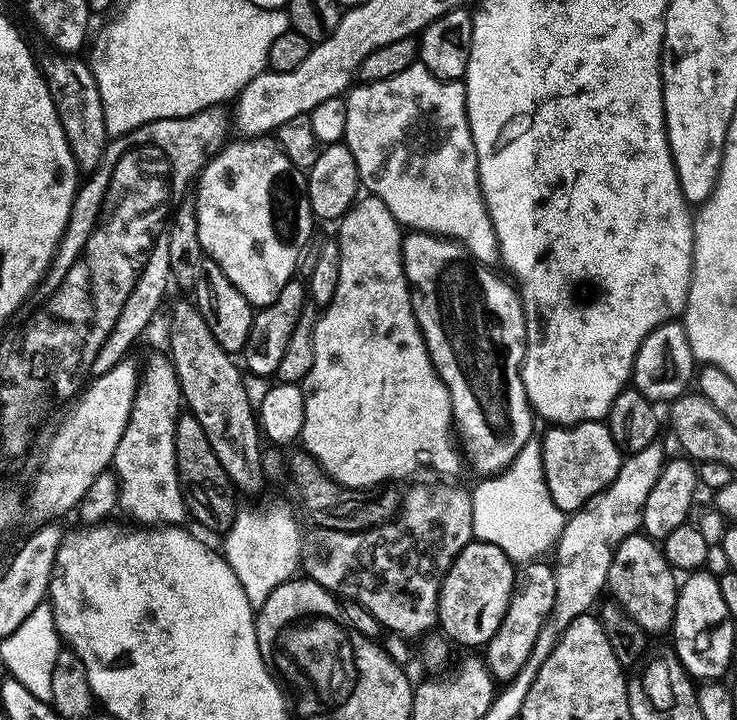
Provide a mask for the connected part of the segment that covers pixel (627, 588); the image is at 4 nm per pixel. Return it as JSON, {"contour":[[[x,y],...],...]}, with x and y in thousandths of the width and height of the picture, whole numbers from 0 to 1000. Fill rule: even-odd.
{"contour":[[[878,742],[851,744],[828,781],[824,821],[830,821],[829,832],[845,844],[848,853],[860,858],[872,878],[905,879],[912,869],[917,851],[917,824],[920,800],[906,776],[902,775],[897,757]]]}

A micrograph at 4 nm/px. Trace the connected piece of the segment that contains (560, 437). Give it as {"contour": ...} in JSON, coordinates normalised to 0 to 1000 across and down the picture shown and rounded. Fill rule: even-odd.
{"contour":[[[813,582],[796,583],[788,589],[749,592],[742,597],[745,600],[737,601],[734,613],[741,675],[746,681],[746,692],[752,692],[752,697],[760,704],[761,711],[775,714],[783,711],[795,697],[801,697],[801,692],[806,692],[806,686],[811,686],[820,678],[830,674],[844,643],[844,629],[833,614],[824,588],[815,586]]]}

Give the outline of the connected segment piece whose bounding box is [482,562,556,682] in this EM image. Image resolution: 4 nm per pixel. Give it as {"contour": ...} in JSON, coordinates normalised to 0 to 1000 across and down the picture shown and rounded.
{"contour":[[[711,781],[700,789],[700,811],[681,858],[681,869],[676,869],[670,886],[665,886],[654,906],[654,915],[662,924],[669,946],[688,947],[703,936],[703,931],[708,931],[714,914],[719,914],[719,903],[725,903],[725,886],[730,886],[730,875],[735,875],[738,861],[752,842],[754,797],[748,782],[738,782]]]}

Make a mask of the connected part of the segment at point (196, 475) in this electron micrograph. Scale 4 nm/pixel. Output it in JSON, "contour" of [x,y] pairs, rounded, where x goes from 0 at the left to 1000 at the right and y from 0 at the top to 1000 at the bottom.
{"contour":[[[250,575],[239,585],[236,631],[254,715],[262,717],[274,732],[284,733],[288,739],[308,740],[320,724],[323,685],[292,635],[285,613],[263,576]]]}

